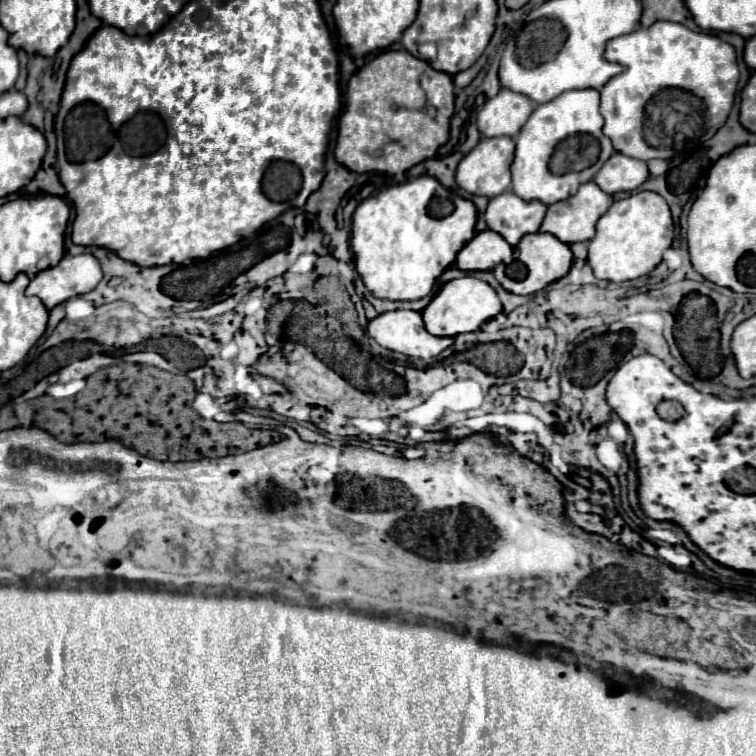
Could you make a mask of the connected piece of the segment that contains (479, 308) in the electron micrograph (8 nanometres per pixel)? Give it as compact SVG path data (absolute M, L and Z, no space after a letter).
M462 277L444 283L444 287L438 291L438 295L428 303L428 307L422 311L422 319L426 325L426 331L440 337L456 337L458 333L468 333L480 329L480 325L486 319L492 319L502 311L502 303L496 295L496 291L482 279L476 277Z

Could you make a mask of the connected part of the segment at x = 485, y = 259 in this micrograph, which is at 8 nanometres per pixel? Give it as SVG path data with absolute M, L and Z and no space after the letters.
M494 231L476 233L472 241L456 257L456 267L464 271L492 271L500 263L512 259L512 247Z

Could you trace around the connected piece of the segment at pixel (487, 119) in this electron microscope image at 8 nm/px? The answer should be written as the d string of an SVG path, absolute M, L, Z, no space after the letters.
M500 89L500 93L487 99L478 110L476 125L484 137L516 137L522 125L534 111L534 103L516 91Z

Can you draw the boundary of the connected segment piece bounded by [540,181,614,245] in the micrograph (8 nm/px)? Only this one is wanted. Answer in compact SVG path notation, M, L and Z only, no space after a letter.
M588 181L588 183L582 183L576 191L576 195L560 201L560 203L554 203L554 205L548 205L548 211L546 211L546 217L542 221L542 227L540 231L546 231L546 233L552 233L554 237L558 237L560 241L564 243L576 243L576 241L590 241L594 237L594 227L596 227L596 221L608 211L608 207L614 203L614 199L604 193L594 181Z

